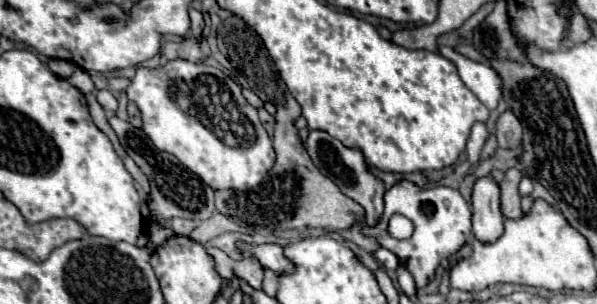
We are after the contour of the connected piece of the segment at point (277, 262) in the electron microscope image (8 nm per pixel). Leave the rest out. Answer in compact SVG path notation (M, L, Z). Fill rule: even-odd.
M240 244L240 246L246 248L246 250L250 250L260 260L260 264L264 268L270 268L270 270L274 270L278 274L292 270L292 264L284 258L282 248L276 246L276 244L262 244L262 246L246 246L246 244Z

